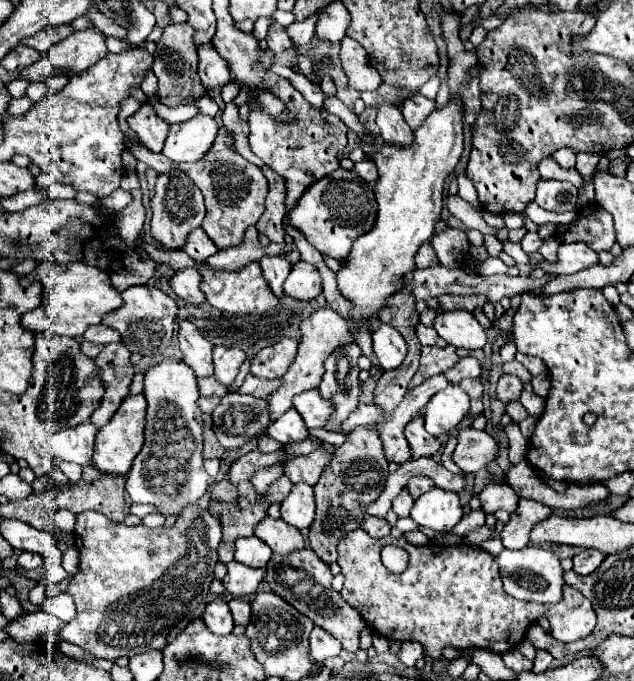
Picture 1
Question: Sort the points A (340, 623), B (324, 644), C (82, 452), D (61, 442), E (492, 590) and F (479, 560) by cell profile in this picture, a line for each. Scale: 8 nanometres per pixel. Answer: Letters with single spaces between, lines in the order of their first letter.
A
B
C D
E F

